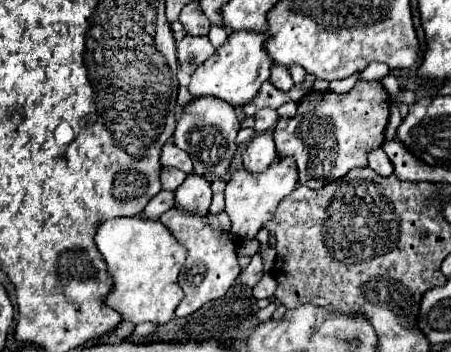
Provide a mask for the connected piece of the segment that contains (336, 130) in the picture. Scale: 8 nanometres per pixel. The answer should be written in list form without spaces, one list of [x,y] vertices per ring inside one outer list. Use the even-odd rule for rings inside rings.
[[[380,80],[356,82],[346,94],[312,92],[298,104],[298,114],[294,118],[280,118],[272,130],[278,158],[294,158],[298,184],[320,190],[354,168],[366,168],[366,154],[384,144],[388,116],[390,96]]]

